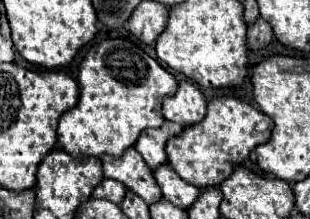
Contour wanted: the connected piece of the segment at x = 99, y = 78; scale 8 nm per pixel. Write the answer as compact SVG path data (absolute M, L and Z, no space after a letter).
M104 38L92 48L88 48L78 68L78 82L80 82L78 104L68 112L64 112L58 122L58 146L74 156L96 156L96 158L100 158L102 154L120 156L128 146L134 146L138 134L144 128L162 126L164 122L160 112L162 98L174 94L174 90L178 88L174 76L128 38Z

